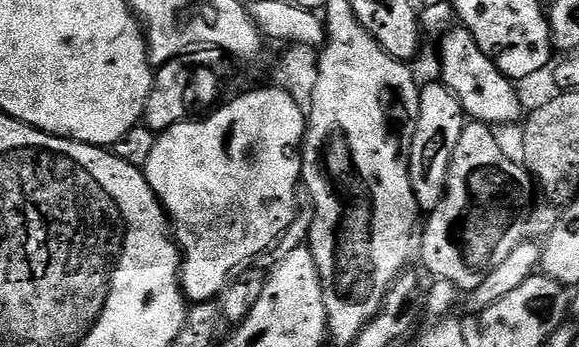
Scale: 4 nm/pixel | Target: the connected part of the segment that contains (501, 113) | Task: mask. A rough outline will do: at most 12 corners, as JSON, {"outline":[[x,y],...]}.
{"outline":[[463,27],[440,38],[440,80],[466,118],[520,122],[518,86]]}

